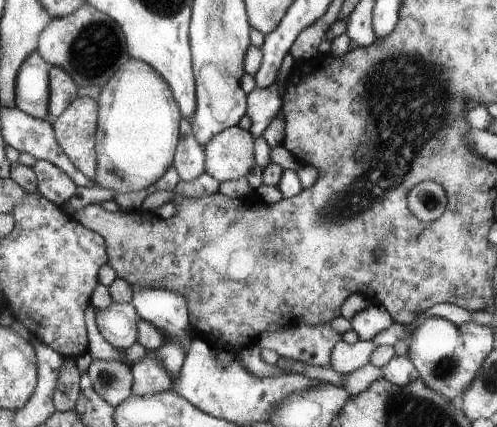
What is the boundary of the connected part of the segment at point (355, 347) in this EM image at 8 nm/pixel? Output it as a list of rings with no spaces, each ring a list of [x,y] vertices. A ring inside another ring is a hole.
[[[341,339],[333,348],[328,367],[340,374],[351,373],[370,362],[372,351],[375,348],[372,340],[368,342],[358,340],[351,345]]]

